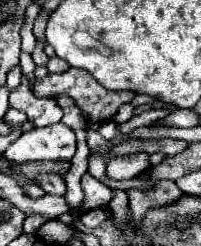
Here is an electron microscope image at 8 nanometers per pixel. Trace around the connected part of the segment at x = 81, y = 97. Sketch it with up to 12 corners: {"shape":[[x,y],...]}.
{"shape":[[87,71],[35,81],[37,97],[71,97],[85,121],[109,121],[135,93],[107,91]]}

